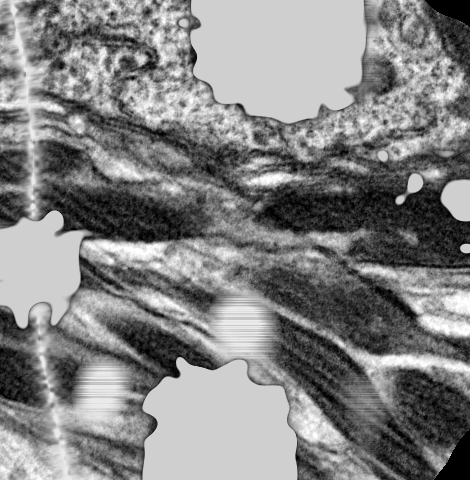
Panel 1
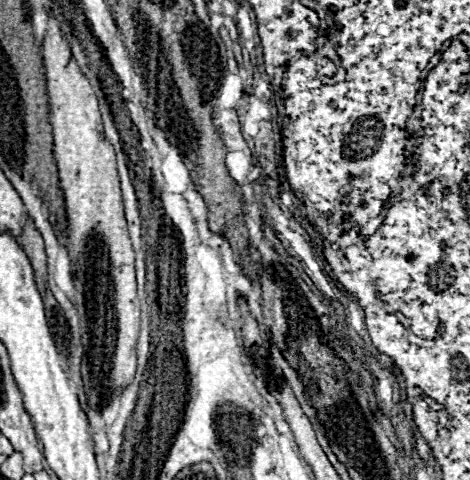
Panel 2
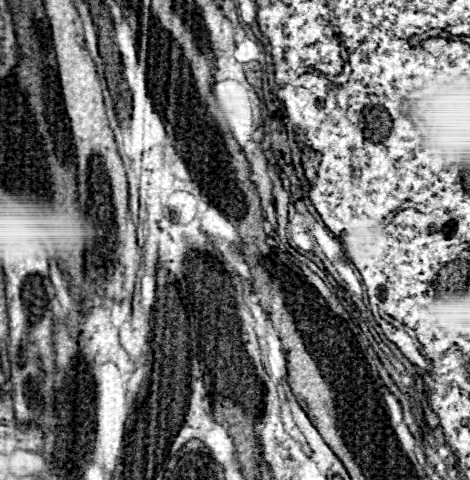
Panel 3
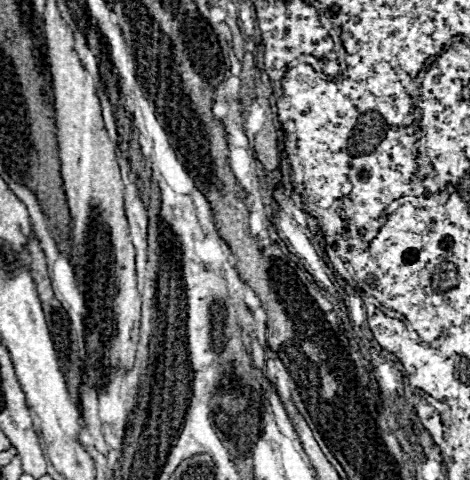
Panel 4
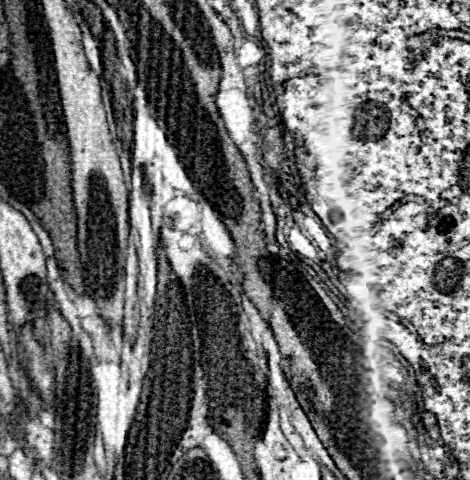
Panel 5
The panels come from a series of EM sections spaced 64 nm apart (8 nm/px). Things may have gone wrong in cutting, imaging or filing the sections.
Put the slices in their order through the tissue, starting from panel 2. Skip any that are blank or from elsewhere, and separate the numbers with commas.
2, 4, 1, 5, 3

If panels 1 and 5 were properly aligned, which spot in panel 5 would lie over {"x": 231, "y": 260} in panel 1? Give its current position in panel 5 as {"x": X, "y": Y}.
{"x": 212, "y": 256}

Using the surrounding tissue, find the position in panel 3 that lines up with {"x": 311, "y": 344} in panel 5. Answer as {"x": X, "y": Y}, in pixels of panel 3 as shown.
{"x": 310, "y": 339}

